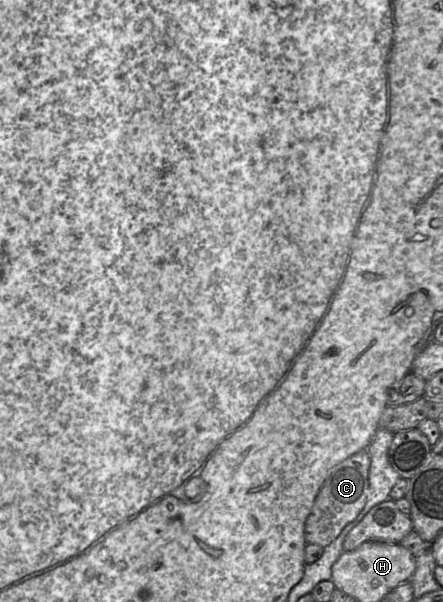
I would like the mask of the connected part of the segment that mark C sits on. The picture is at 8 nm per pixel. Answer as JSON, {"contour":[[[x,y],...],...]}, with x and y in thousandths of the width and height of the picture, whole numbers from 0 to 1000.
{"contour":[[[828,746],[774,764],[740,786],[688,869],[691,902],[734,910],[749,902],[819,846],[831,822],[835,759]]]}

